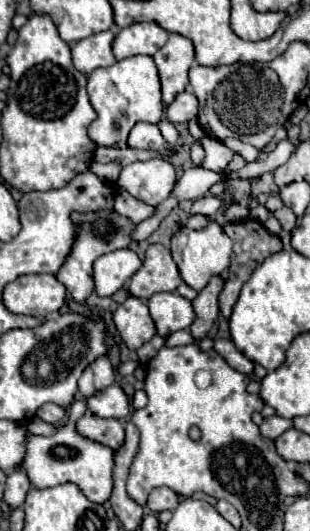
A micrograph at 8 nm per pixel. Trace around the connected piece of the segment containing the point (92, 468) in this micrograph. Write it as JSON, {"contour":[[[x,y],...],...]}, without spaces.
{"contour":[[[85,401],[73,403],[69,421],[55,435],[43,437],[43,435],[27,433],[27,445],[25,445],[27,451],[25,451],[21,467],[27,473],[27,477],[35,489],[47,489],[47,487],[55,487],[59,483],[75,483],[87,499],[91,499],[93,503],[105,503],[113,491],[113,479],[111,479],[113,449],[103,447],[101,443],[91,443],[89,439],[83,439],[75,431],[75,421],[85,411],[87,411]]]}

